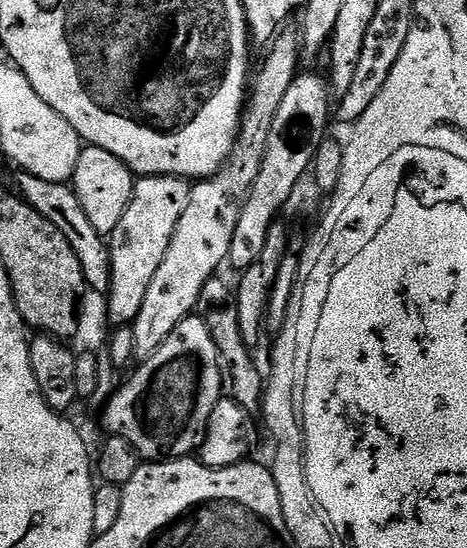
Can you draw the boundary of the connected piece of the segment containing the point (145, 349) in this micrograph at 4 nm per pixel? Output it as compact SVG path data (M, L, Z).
M290 28L283 29L269 43L267 50L270 51L262 62L262 71L259 74L257 71L252 78L252 89L244 107L234 150L211 178L203 178L191 185L188 208L184 208L184 216L180 216L176 224L172 244L168 244L168 252L164 252L164 260L160 268L156 268L156 276L152 276L144 305L132 324L135 359L152 357L156 348L172 336L174 329L195 313L204 284L219 273L218 265L230 257L232 236L240 222L240 212L252 192L252 184L256 184L256 176L260 176L260 164L264 164L272 120L280 108L280 100L284 100L284 92L288 92L300 72L300 38L295 31L293 34Z

